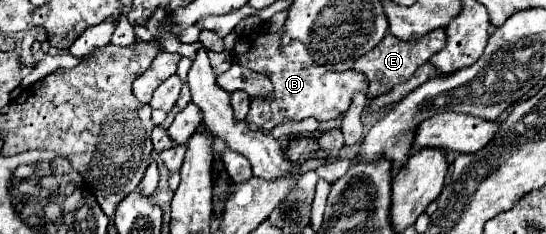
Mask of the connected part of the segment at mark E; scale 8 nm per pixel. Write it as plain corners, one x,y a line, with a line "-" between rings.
434,29
432,33
426,33
424,37
420,37
418,41
400,41
398,37
394,37
392,33
388,33
372,51
368,51
366,55
362,55
356,63
354,69
364,73
370,81
370,89
368,89
368,97
376,97
380,93
390,91
392,87
408,81
414,71
426,63
434,53
438,53
444,47
446,41
446,33
444,29

